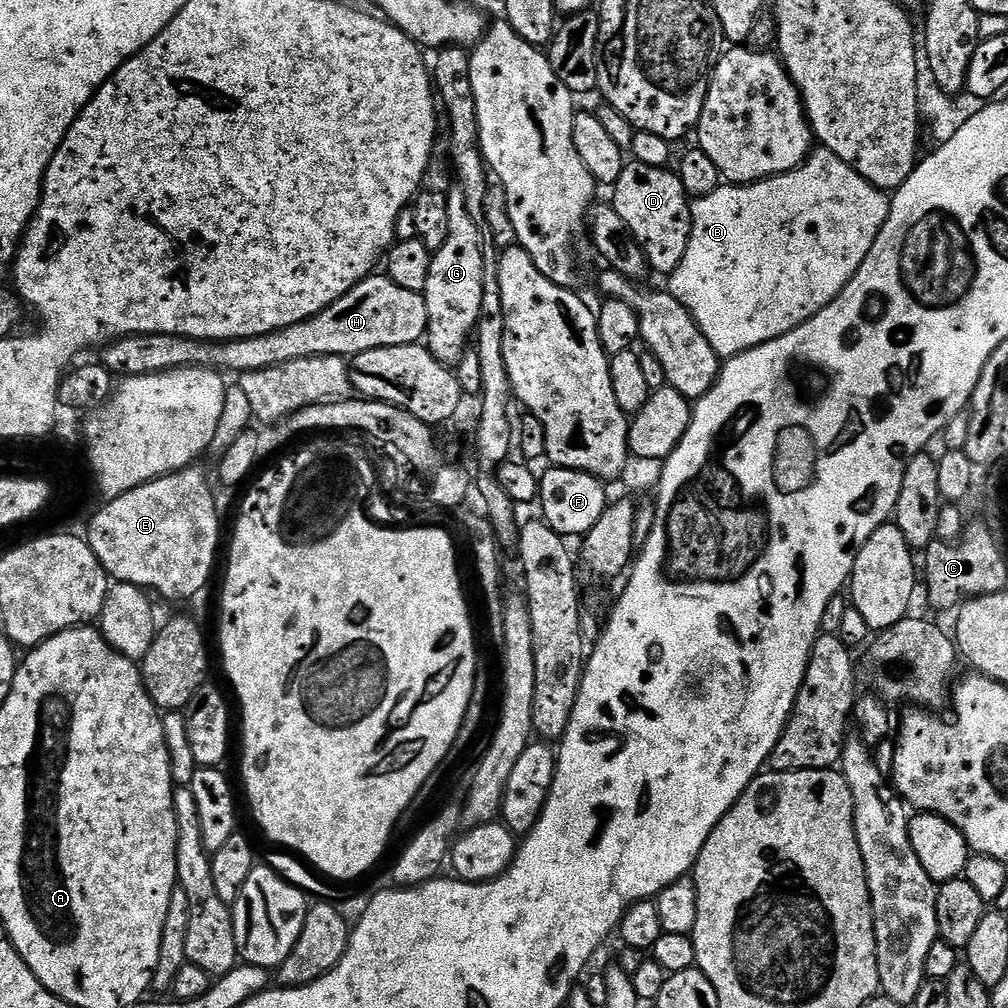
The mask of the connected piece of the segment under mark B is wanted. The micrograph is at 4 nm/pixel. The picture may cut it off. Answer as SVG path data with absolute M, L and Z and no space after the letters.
M820 146L809 155L804 163L799 164L794 170L784 172L780 176L769 176L766 180L757 180L754 184L733 184L715 188L710 194L695 197L691 201L692 229L690 230L690 242L686 246L686 254L682 254L682 262L667 277L667 291L672 297L692 315L694 322L702 330L706 342L716 351L721 358L737 356L754 346L762 346L798 326L802 326L814 314L818 314L831 302L841 290L850 282L853 274L862 266L866 254L874 246L878 234L888 217L889 193L880 191L866 178L854 171L842 158L838 158L829 148Z

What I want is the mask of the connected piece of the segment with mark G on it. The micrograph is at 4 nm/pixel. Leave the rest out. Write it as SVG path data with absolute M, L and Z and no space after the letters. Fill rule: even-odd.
M449 191L447 197L446 242L442 242L440 249L432 254L430 278L426 278L422 295L428 319L427 350L438 362L455 366L469 351L476 323L479 322L483 296L483 248L486 240L482 228L470 218L462 192Z

